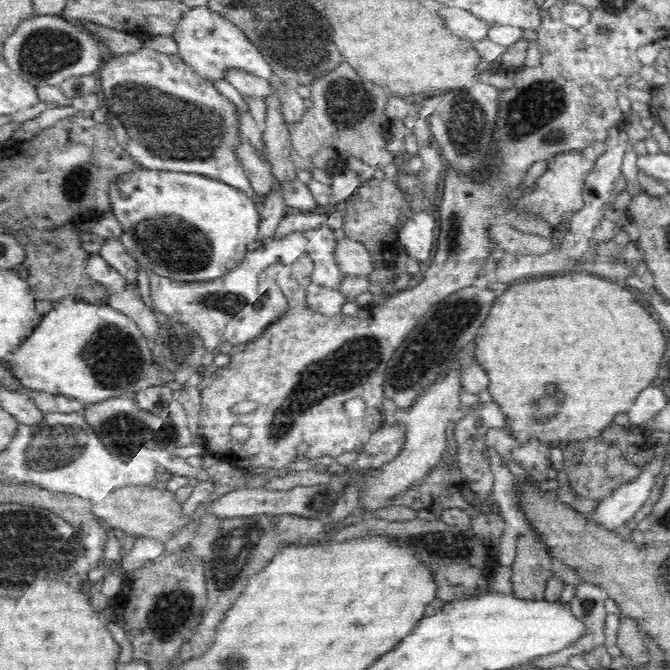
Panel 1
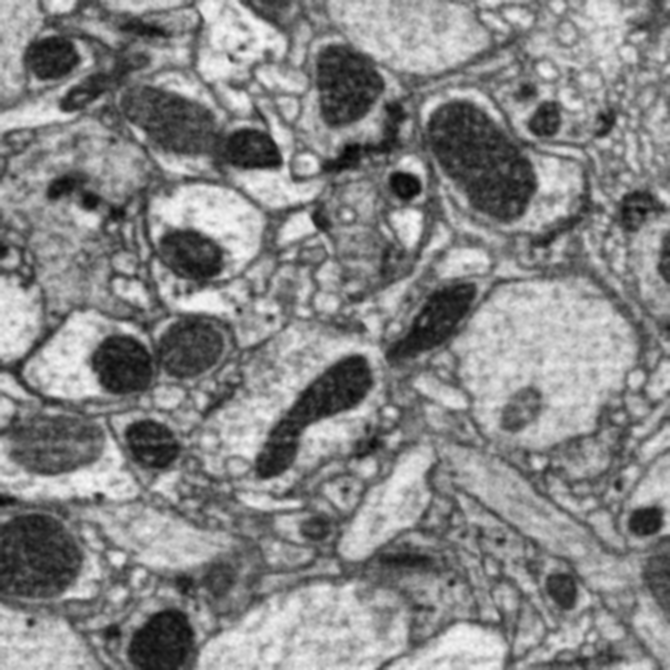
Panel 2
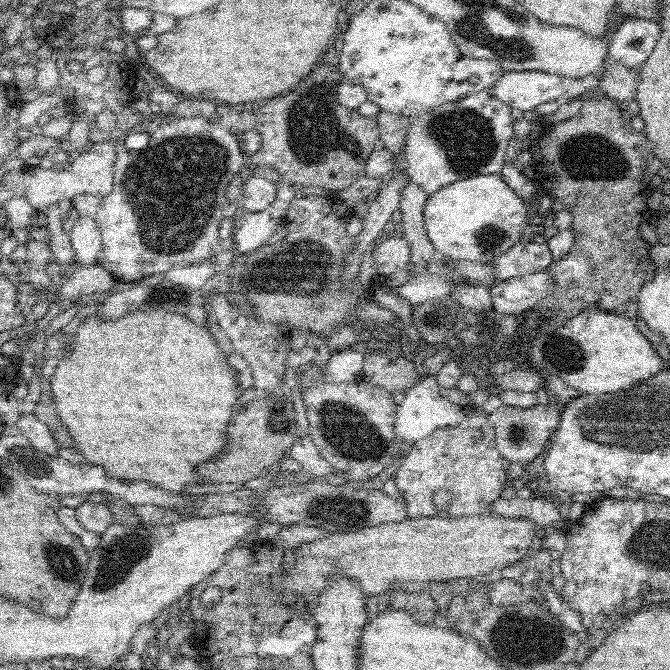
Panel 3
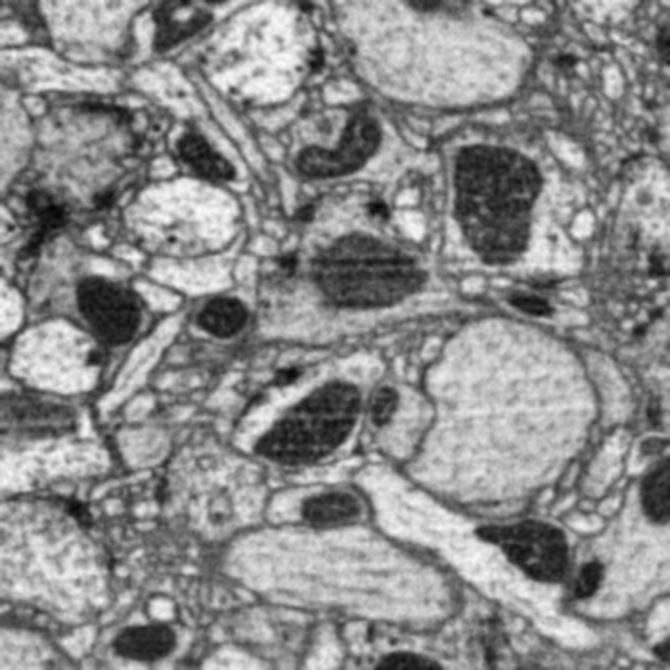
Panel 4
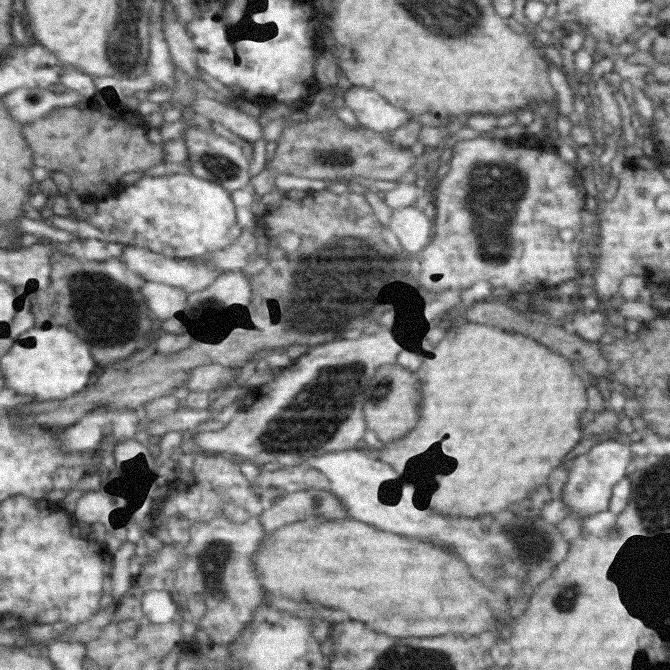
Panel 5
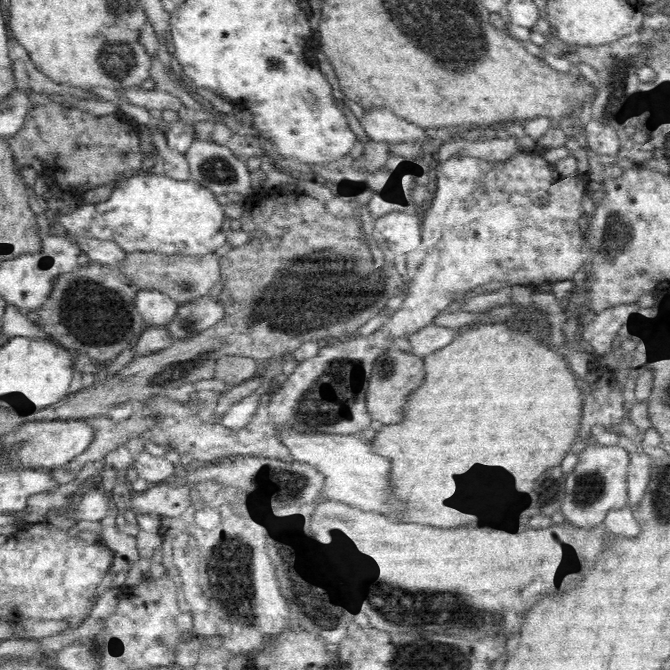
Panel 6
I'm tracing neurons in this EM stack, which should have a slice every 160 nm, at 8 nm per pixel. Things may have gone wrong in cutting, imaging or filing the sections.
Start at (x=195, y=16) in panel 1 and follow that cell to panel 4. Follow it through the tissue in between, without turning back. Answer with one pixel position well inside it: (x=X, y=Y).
(x=267, y=52)

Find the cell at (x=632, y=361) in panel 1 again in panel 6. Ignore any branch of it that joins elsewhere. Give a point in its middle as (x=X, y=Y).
(x=442, y=459)

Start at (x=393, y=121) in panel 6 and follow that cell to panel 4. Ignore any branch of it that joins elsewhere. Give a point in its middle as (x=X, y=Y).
(x=341, y=92)

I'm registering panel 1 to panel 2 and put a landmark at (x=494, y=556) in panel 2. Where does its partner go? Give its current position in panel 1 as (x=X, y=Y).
(x=509, y=561)

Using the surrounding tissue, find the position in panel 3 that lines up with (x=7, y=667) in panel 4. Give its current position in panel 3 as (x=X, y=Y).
(x=662, y=667)

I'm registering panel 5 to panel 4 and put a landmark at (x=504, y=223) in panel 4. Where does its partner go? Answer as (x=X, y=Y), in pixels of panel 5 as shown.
(x=504, y=223)

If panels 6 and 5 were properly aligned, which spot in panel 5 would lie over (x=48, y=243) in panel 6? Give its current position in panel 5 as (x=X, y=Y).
(x=58, y=239)

